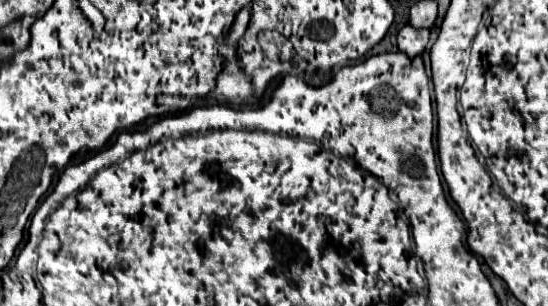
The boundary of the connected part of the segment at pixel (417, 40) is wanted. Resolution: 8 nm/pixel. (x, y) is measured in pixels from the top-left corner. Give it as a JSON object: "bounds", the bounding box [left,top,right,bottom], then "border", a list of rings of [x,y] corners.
{"bounds":[397,26,429,58],"border":[[[403,26],[397,34],[397,48],[401,52],[405,52],[409,58],[423,54],[427,48],[427,42],[429,42],[429,30],[427,28],[417,30],[417,28]]]}

